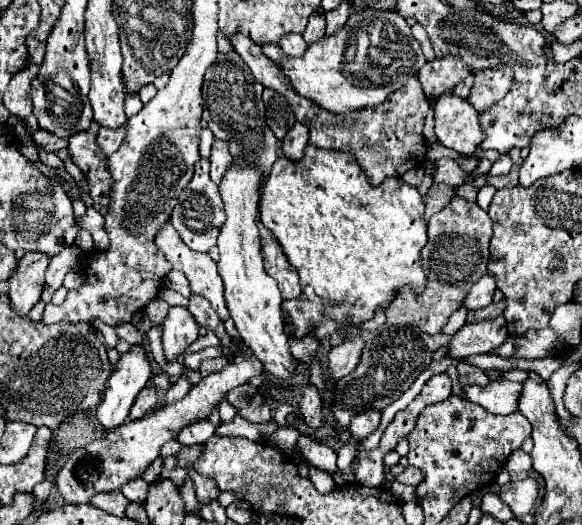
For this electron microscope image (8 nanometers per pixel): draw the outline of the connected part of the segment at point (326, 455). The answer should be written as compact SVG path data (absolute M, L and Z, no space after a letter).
M302 435L298 439L298 449L312 467L322 469L322 471L332 473L332 475L338 471L338 467L336 467L336 451L330 449L326 443L316 443L316 441L310 441L308 437Z

